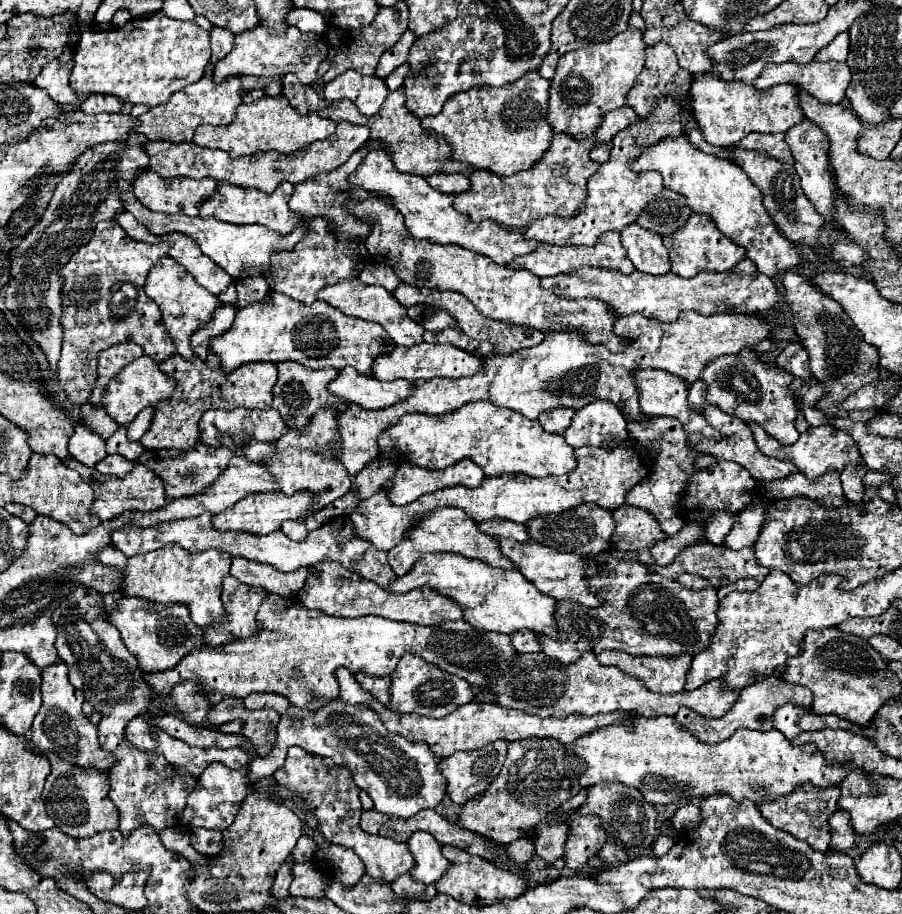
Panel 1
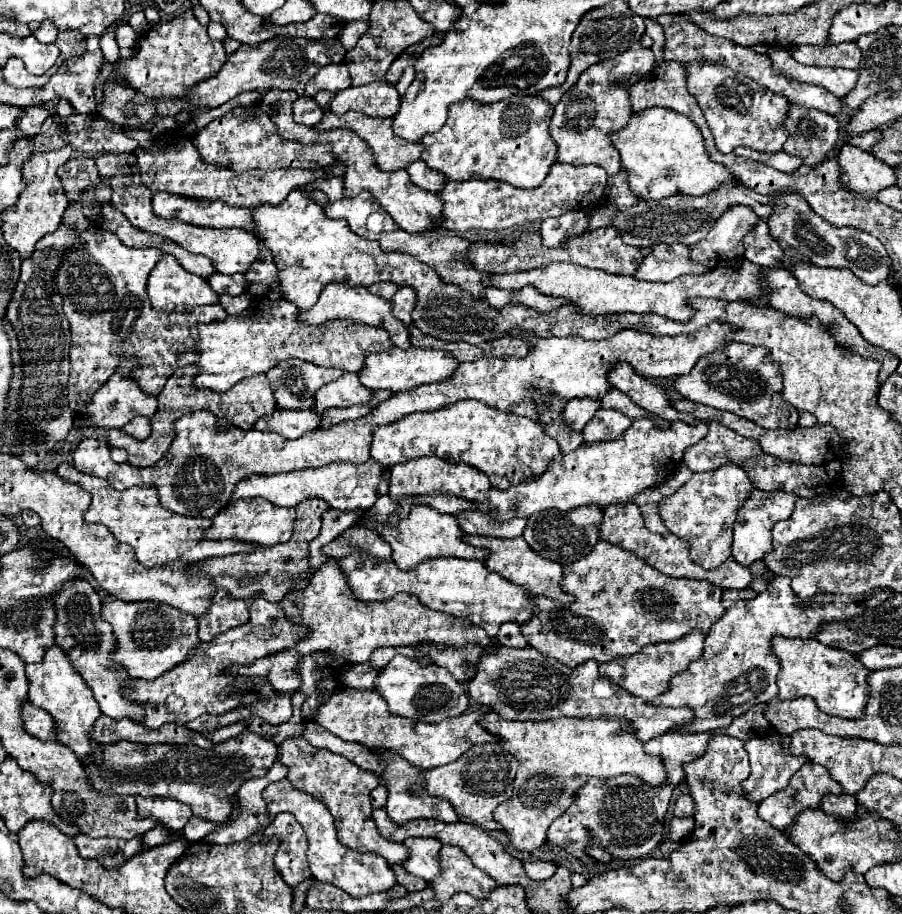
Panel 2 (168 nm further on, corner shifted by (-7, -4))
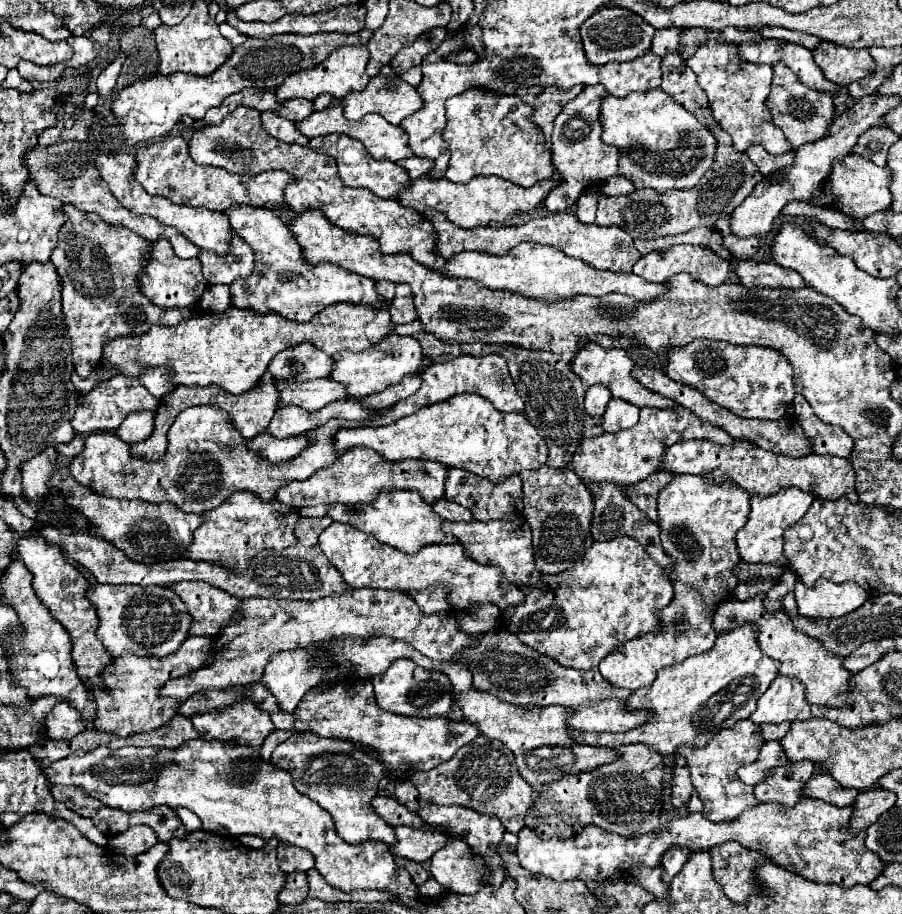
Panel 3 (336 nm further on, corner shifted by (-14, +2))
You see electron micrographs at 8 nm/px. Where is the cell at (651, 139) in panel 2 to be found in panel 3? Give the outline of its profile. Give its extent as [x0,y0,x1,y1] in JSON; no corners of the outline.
[601,89,717,193]

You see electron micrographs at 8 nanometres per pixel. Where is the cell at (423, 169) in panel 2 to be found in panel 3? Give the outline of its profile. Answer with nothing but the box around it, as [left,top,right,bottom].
[397,157,433,179]

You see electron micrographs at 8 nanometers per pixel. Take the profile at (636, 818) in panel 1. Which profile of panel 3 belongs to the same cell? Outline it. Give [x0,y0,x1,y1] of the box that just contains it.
[525,743,663,839]

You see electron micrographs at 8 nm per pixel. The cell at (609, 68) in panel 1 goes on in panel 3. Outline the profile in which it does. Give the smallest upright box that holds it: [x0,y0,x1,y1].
[545,85,619,211]

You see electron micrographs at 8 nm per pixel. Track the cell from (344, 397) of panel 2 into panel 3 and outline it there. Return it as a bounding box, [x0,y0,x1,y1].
[275,379,349,411]

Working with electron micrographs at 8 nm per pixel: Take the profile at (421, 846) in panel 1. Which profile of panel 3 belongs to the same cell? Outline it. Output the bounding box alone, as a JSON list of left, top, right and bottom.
[391,827,449,863]

